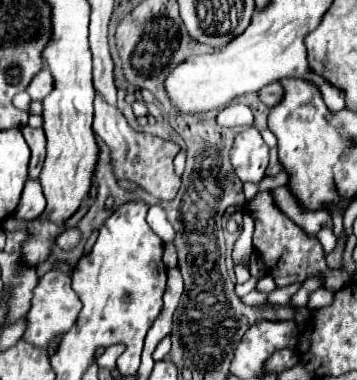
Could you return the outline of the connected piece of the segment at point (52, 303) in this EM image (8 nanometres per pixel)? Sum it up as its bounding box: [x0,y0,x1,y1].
[22,271,82,351]

